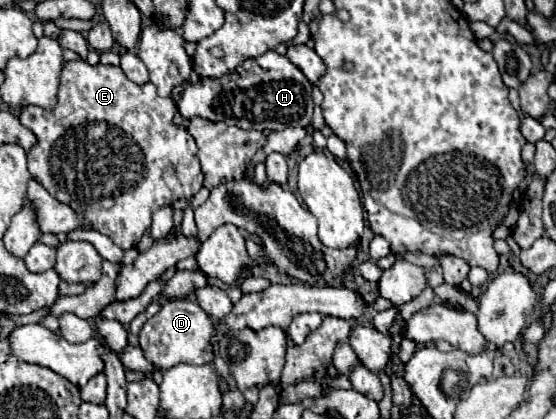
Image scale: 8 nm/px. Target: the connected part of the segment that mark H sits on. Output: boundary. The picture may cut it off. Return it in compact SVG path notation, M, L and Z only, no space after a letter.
M275 50L263 56L245 60L243 66L221 78L201 78L195 86L185 86L183 98L177 104L183 118L203 116L225 124L235 124L243 130L285 130L289 126L309 126L313 116L313 84Z

